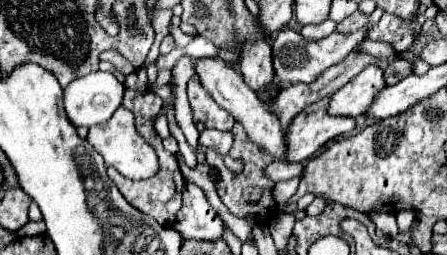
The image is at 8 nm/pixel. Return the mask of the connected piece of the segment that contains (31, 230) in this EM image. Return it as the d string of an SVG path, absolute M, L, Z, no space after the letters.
M29 220L18 232L16 233L19 238L26 236L35 236L44 234L46 232L46 225L43 220L31 221Z

